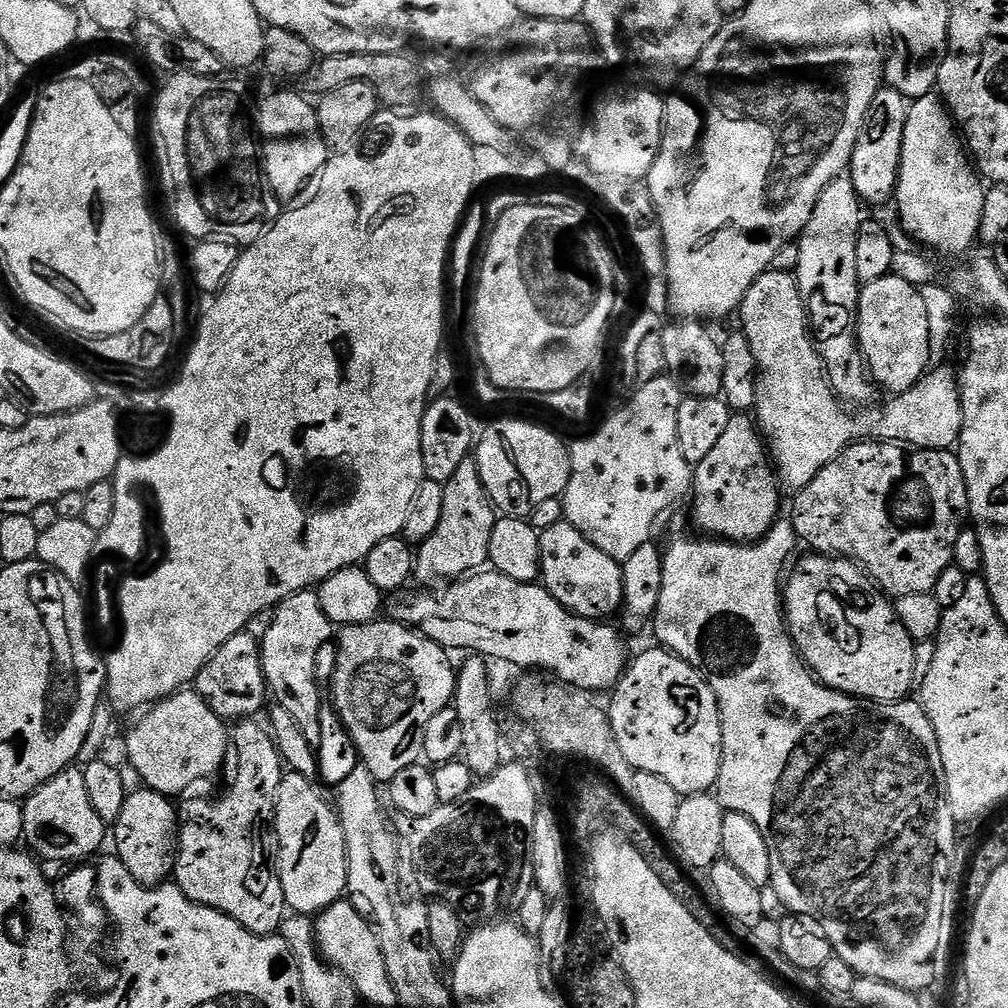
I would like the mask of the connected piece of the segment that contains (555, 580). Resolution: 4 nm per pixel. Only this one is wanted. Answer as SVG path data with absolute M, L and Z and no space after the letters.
M562 522L540 533L540 575L544 587L567 612L604 622L621 611L624 586L621 561L602 554L573 524Z

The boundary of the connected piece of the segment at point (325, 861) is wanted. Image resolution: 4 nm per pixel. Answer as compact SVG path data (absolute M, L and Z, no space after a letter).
M289 771L281 779L276 795L276 842L278 867L284 891L284 903L296 914L319 914L345 895L348 887L348 851L339 815L333 805L320 797L318 789L307 776Z

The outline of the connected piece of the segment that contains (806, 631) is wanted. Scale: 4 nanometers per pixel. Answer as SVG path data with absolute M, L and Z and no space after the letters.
M808 554L800 569L790 576L782 588L784 618L796 651L813 676L824 687L865 702L895 704L903 701L913 691L916 644L897 620L893 601L880 591L872 577L853 561L823 554Z

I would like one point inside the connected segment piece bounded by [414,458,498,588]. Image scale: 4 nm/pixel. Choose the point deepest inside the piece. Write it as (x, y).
(461, 542)

